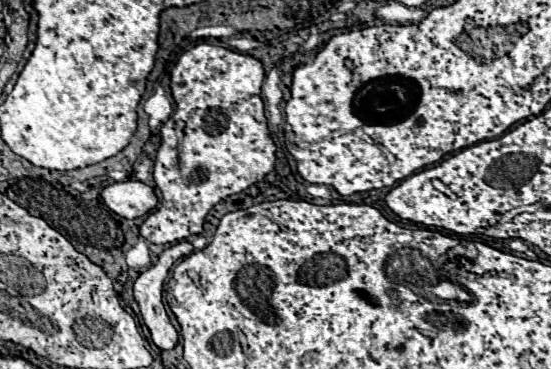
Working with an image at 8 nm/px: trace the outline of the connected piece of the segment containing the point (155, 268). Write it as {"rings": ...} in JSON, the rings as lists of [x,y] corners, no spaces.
{"rings":[[[185,240],[179,242],[179,244],[175,244],[175,246],[171,246],[171,248],[167,248],[167,250],[163,250],[163,254],[157,258],[157,262],[155,262],[151,268],[147,268],[145,272],[141,272],[139,278],[137,278],[135,284],[133,284],[133,294],[135,294],[135,300],[137,300],[137,304],[139,304],[141,318],[143,318],[145,326],[147,326],[149,332],[151,332],[153,344],[155,344],[157,348],[161,348],[161,350],[173,350],[175,344],[177,344],[177,340],[179,340],[179,334],[177,334],[177,330],[173,328],[173,324],[169,322],[169,316],[167,316],[165,306],[163,306],[163,282],[165,282],[167,272],[171,270],[171,266],[173,266],[179,258],[183,258],[183,256],[187,256],[187,254],[191,254],[191,252],[193,252],[193,246],[191,246],[189,242],[185,242]]]}

